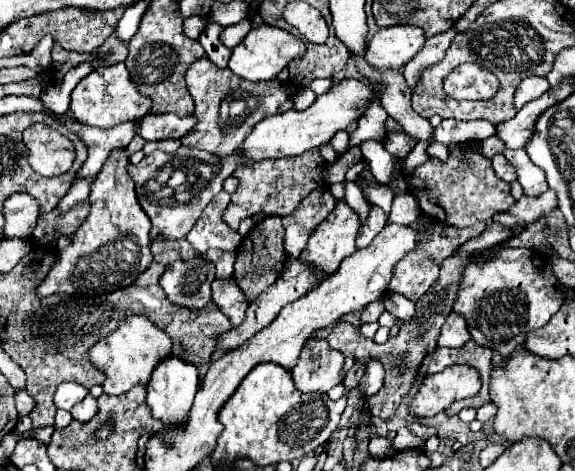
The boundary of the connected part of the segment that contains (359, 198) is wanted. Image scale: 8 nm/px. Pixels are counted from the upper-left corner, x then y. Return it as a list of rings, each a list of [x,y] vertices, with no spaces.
[[[345,180],[343,186],[345,186],[345,202],[347,202],[355,212],[359,212],[361,222],[363,222],[363,220],[367,218],[367,212],[369,212],[369,206],[371,206],[371,204],[365,202],[363,192],[361,192],[361,188],[359,188],[355,182]]]

